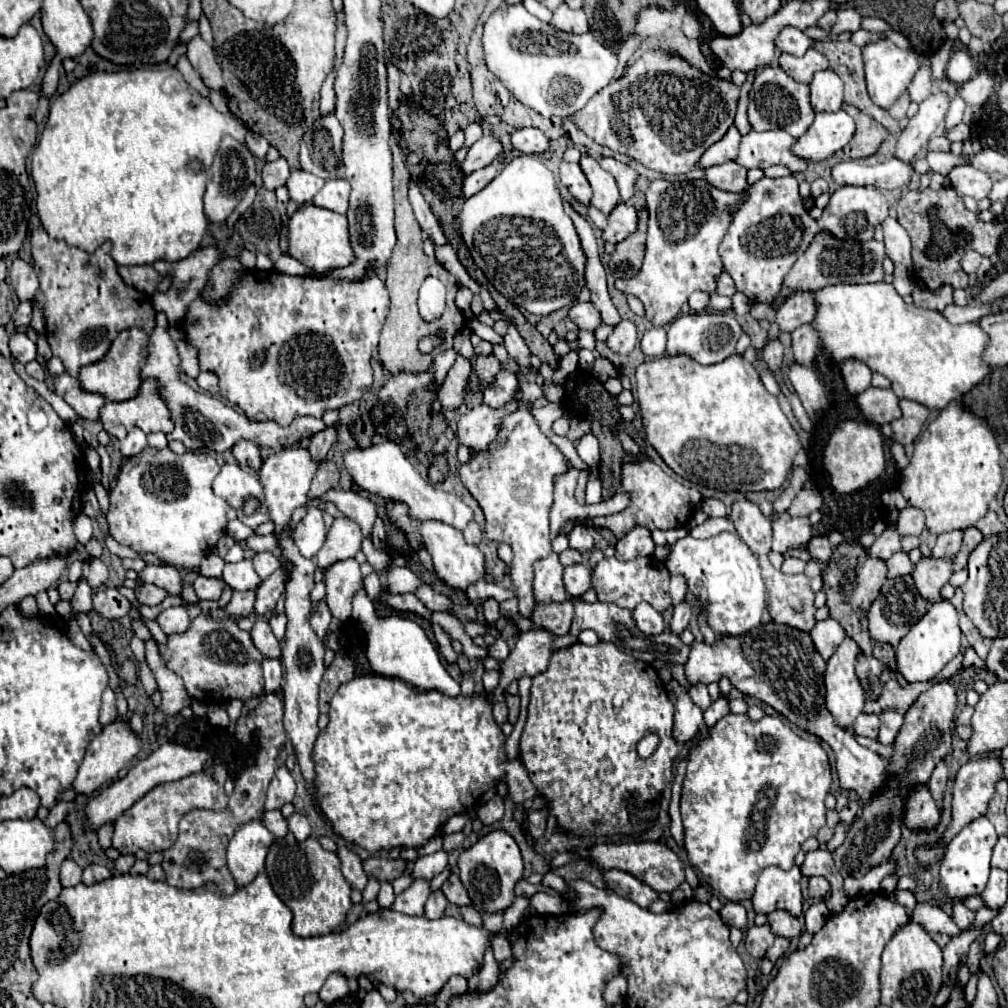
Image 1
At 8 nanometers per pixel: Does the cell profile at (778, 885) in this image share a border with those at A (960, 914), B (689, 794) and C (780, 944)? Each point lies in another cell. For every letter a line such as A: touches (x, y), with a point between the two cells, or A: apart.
A: apart
B: touches (764, 870)
C: apart

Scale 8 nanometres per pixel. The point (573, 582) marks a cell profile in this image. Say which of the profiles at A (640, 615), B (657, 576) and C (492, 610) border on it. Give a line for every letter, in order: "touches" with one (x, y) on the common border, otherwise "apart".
A: apart
B: touches (591, 580)
C: apart

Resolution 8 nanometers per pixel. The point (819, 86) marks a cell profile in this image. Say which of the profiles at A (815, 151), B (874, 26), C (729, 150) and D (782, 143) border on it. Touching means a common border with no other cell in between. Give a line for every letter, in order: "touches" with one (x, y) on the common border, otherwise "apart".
A: touches (828, 111)
B: apart
C: apart
D: apart

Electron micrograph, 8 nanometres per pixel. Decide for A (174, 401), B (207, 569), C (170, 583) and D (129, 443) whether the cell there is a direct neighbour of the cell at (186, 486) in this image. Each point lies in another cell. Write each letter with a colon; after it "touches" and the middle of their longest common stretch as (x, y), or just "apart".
A: touches (203, 450)
B: touches (204, 556)
C: touches (174, 568)
D: touches (138, 452)

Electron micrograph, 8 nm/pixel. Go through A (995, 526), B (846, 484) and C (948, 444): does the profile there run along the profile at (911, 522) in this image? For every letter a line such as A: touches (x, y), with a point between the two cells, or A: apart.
A: apart
B: apart
C: touches (922, 511)

